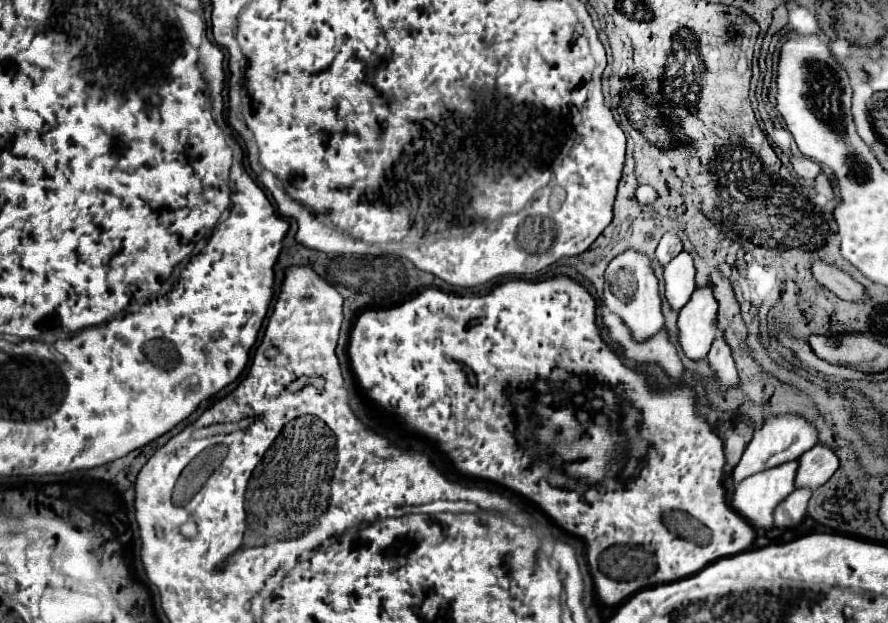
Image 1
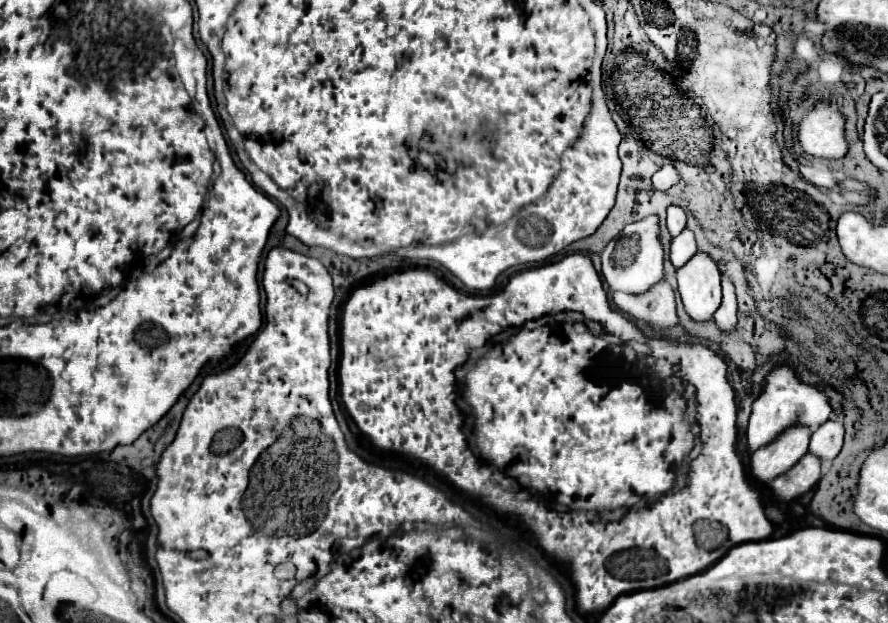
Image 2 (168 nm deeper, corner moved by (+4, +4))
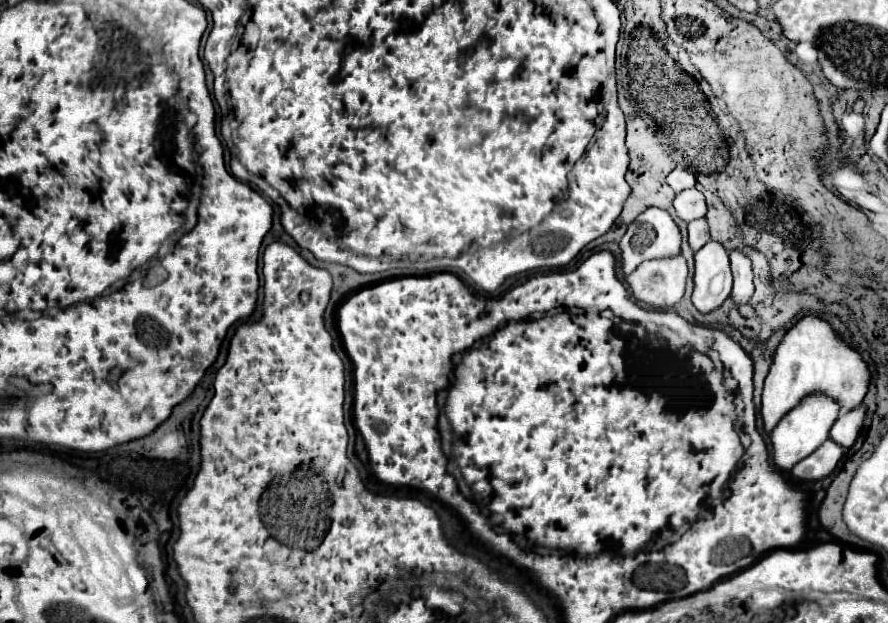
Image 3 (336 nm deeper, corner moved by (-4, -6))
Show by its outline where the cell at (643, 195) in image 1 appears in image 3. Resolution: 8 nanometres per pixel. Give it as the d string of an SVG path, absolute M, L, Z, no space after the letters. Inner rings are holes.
M674 169L668 177L666 177L666 183L676 191L684 191L684 189L690 189L696 185L696 175L688 169Z

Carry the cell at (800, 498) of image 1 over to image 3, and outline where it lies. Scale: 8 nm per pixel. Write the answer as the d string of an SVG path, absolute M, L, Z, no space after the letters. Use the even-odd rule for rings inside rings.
M828 439L828 441L822 443L822 447L818 447L810 457L802 459L802 461L790 471L790 475L792 475L794 481L814 483L814 481L820 481L820 479L832 475L840 459L842 459L842 447Z

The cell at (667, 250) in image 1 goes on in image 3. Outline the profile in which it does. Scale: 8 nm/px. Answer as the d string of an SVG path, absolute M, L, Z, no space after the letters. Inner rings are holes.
M686 189L686 191L676 195L674 209L676 209L676 215L686 223L690 223L694 219L700 219L700 217L706 215L704 195L696 189Z

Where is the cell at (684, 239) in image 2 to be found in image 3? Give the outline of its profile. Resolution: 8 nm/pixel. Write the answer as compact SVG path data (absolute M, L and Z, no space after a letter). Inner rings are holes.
M696 219L690 223L688 227L688 243L692 247L692 251L700 251L706 243L710 241L710 235L708 235L708 225L706 225L706 219Z

